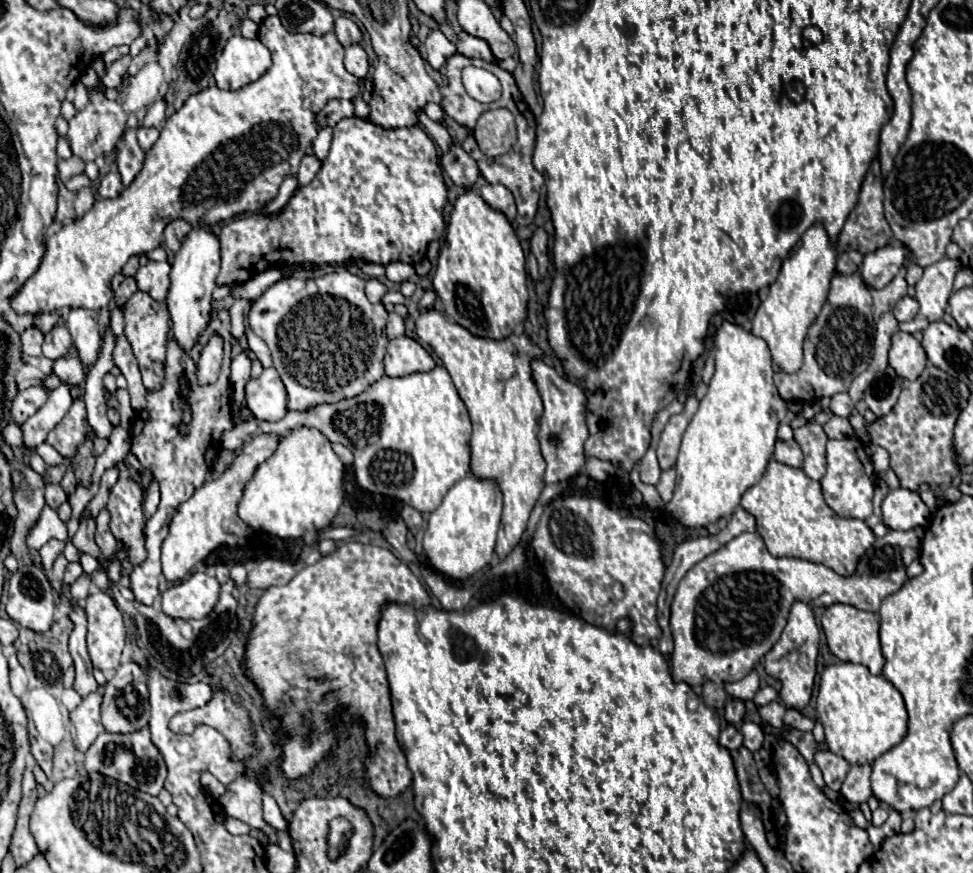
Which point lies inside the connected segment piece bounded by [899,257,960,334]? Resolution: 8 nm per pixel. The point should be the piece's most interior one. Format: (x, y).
(932, 291)

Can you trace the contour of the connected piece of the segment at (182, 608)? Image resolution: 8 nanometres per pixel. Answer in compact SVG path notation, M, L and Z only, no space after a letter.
M196 571L160 595L162 611L172 619L200 619L212 611L218 601L218 593L220 583L216 577Z

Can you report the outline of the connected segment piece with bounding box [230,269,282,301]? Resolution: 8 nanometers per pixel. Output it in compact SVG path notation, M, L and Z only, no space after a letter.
M266 269L264 273L258 273L256 277L248 279L242 285L234 285L232 287L232 297L234 299L246 299L246 301L256 301L268 287L272 287L274 283L278 283L282 279L280 269Z

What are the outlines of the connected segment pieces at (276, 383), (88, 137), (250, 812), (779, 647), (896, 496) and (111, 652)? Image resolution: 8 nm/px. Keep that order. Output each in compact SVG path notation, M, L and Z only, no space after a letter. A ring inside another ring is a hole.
M264 369L260 377L246 383L246 407L262 421L280 421L286 409L286 393L276 369Z
M86 69L84 77L82 77L86 89L88 89L88 105L86 109L78 111L70 121L68 121L68 143L70 149L76 157L84 159L84 161L94 161L98 155L108 155L114 151L124 127L126 127L126 113L122 109L122 105L118 101L108 101L104 97L104 91L98 85L98 75L94 73L94 69Z
M246 775L238 777L226 787L226 793L218 799L222 811L230 817L236 817L250 827L256 827L268 835L272 843L276 843L276 833L266 821L262 819L262 789L254 781L250 781Z
M794 601L792 609L790 609L790 615L788 615L788 623L786 623L786 627L782 631L782 637L778 639L778 643L764 657L766 673L782 681L780 699L786 703L786 707L802 709L810 701L812 687L814 687L814 675L816 675L818 643L820 643L820 631L818 631L812 609L802 601ZM800 655L806 655L808 667L800 665Z
M894 489L882 501L882 523L888 529L910 531L914 527L928 526L932 511L924 505L918 493L908 489Z
M92 589L88 595L88 653L94 669L108 671L120 665L122 651L126 647L126 627L122 613L114 605L114 599L100 591Z

